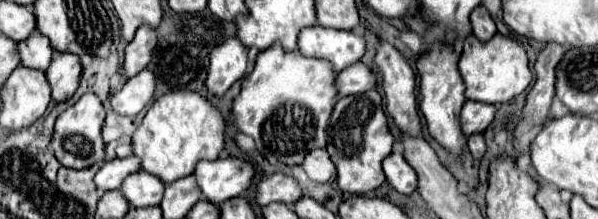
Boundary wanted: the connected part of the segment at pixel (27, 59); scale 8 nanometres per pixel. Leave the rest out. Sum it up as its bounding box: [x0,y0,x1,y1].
[19,32,53,70]

